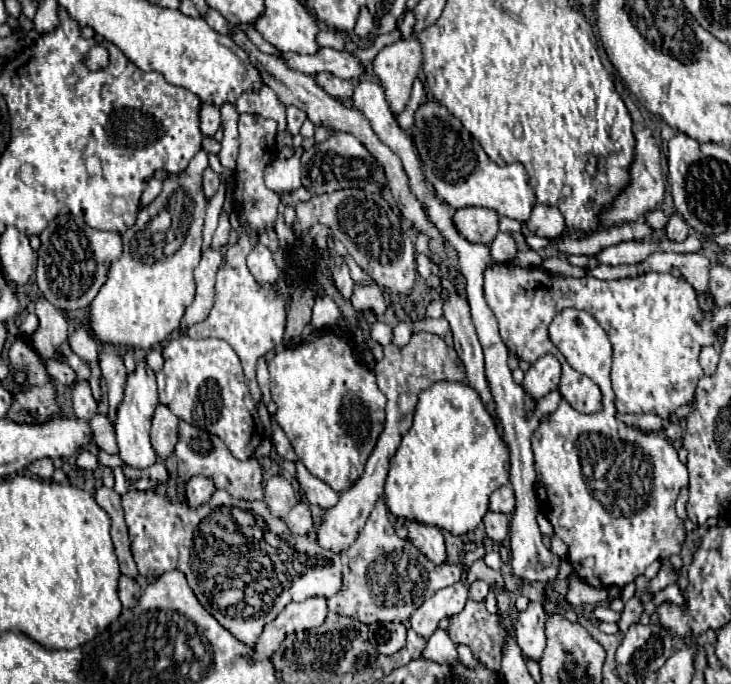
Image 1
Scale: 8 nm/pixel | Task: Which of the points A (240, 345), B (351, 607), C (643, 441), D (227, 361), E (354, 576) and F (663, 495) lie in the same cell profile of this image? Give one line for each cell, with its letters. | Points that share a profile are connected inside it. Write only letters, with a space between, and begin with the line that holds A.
A
B E
C F
D

